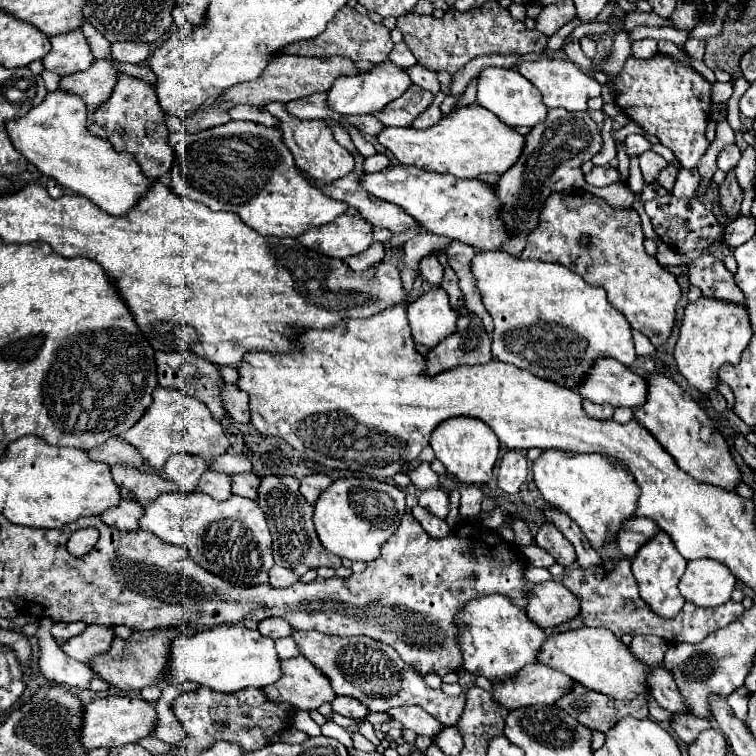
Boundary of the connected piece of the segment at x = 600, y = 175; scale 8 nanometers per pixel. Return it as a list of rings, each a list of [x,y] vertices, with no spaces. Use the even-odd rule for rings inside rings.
[[[595,166],[591,172],[585,174],[585,182],[589,186],[597,186],[597,188],[609,186],[617,180],[621,180],[621,176],[619,176],[617,168],[613,168],[613,166]]]

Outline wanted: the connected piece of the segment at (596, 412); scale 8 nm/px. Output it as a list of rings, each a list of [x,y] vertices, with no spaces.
[[[583,400],[583,410],[585,410],[587,416],[597,418],[597,420],[609,420],[613,416],[613,406],[593,404],[593,402],[587,402],[587,400]]]

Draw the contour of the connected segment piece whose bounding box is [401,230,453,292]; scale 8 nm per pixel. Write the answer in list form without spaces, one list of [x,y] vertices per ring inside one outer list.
[[[423,230],[423,234],[419,232],[415,238],[411,238],[411,240],[405,242],[405,270],[401,272],[405,290],[411,292],[411,288],[413,288],[415,274],[419,272],[419,260],[423,256],[431,254],[433,250],[447,248],[451,242],[453,242],[451,238],[437,236],[437,234],[431,234],[427,230]]]

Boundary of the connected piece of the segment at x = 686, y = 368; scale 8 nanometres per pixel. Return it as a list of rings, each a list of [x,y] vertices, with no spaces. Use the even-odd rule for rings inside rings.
[[[701,298],[699,302],[689,302],[681,330],[679,330],[679,340],[675,344],[673,356],[677,362],[677,370],[685,376],[685,380],[695,386],[705,398],[709,394],[719,392],[717,384],[719,380],[719,370],[727,364],[735,366],[739,364],[741,352],[747,348],[751,340],[751,324],[749,324],[749,314],[745,308],[711,300],[711,298]]]

